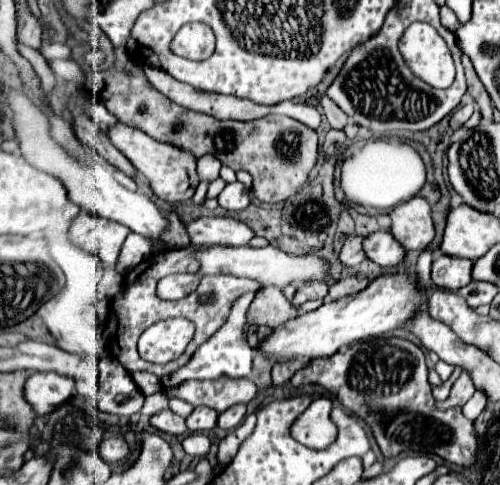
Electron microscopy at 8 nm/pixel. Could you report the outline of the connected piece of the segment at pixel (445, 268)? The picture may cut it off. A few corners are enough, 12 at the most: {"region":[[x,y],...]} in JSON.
{"region":[[437,256],[431,282],[459,290],[471,282],[473,262]]}

